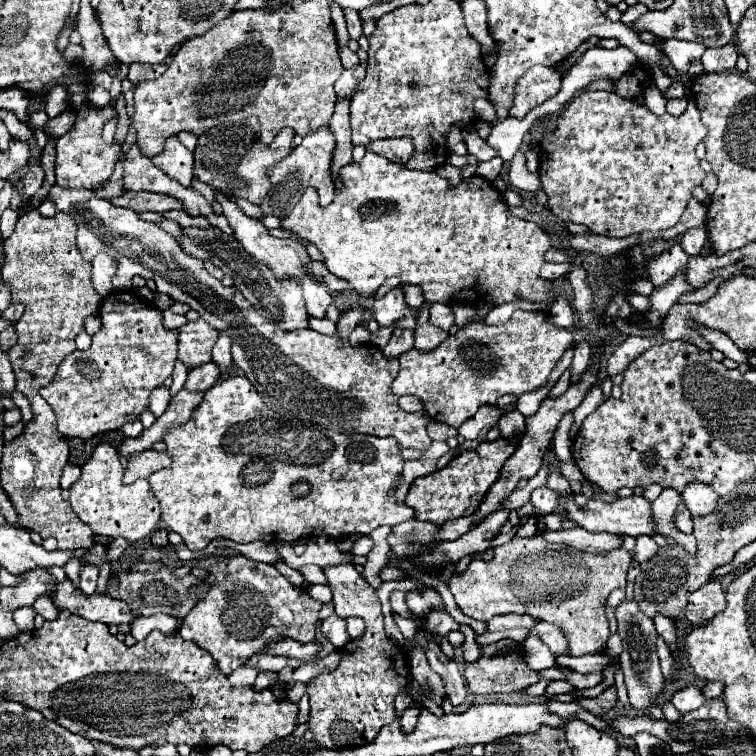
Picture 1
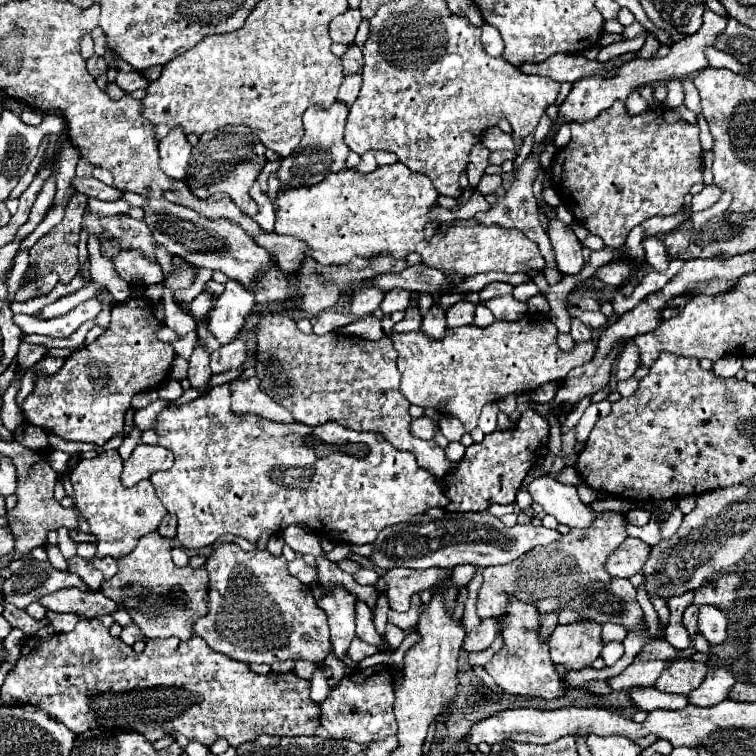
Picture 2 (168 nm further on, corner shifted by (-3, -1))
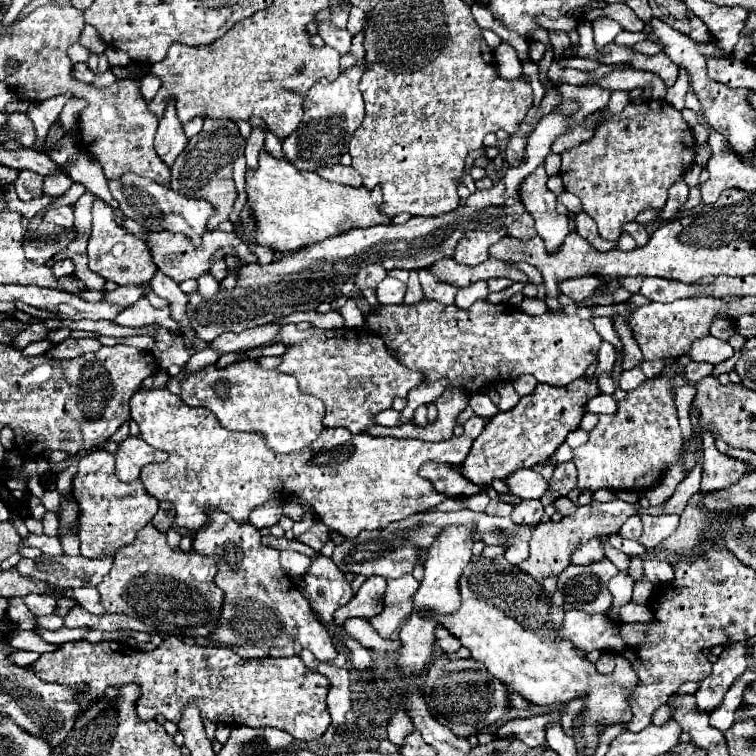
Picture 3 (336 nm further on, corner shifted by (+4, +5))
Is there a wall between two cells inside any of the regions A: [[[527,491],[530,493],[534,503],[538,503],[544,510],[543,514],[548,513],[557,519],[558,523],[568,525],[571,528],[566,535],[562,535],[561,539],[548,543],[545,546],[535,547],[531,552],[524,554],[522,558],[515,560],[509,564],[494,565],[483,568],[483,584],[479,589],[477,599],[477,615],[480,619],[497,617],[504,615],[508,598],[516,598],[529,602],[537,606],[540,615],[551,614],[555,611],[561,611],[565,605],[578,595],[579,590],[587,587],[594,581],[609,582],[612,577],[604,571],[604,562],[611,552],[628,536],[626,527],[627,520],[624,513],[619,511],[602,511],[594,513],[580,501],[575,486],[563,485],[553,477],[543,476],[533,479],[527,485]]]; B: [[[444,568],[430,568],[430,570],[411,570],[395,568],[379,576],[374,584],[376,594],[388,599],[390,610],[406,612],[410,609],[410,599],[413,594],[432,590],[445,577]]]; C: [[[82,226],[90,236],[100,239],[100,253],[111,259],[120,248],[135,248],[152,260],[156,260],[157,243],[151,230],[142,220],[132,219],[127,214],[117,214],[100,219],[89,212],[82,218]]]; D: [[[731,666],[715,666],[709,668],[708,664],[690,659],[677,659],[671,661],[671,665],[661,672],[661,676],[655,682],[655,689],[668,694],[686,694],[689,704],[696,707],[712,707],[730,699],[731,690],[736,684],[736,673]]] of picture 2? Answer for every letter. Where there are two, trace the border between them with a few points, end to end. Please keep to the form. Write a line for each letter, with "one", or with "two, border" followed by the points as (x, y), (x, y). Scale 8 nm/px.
A: two, border (596, 513), (586, 527), (571, 528)
B: one
C: one
D: two, border (710, 668), (706, 672), (701, 684), (688, 696)

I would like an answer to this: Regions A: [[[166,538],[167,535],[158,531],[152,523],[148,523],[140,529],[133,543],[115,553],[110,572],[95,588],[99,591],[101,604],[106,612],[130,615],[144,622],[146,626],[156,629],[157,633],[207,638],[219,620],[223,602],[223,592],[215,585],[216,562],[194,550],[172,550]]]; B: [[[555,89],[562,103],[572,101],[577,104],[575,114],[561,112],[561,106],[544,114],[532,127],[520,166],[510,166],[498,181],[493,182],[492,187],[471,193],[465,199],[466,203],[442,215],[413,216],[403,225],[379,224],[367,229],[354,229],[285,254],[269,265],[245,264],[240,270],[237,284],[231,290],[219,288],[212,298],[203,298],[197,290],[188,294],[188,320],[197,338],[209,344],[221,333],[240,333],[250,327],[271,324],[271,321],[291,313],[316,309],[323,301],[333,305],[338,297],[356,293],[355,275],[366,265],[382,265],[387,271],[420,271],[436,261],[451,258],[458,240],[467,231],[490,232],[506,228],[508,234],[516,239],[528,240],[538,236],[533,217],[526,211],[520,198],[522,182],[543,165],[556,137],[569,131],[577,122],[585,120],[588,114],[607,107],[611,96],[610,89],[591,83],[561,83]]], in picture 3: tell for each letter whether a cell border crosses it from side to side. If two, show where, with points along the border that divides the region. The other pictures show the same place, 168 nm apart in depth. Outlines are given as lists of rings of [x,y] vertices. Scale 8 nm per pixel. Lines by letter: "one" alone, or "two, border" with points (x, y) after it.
A: one
B: one

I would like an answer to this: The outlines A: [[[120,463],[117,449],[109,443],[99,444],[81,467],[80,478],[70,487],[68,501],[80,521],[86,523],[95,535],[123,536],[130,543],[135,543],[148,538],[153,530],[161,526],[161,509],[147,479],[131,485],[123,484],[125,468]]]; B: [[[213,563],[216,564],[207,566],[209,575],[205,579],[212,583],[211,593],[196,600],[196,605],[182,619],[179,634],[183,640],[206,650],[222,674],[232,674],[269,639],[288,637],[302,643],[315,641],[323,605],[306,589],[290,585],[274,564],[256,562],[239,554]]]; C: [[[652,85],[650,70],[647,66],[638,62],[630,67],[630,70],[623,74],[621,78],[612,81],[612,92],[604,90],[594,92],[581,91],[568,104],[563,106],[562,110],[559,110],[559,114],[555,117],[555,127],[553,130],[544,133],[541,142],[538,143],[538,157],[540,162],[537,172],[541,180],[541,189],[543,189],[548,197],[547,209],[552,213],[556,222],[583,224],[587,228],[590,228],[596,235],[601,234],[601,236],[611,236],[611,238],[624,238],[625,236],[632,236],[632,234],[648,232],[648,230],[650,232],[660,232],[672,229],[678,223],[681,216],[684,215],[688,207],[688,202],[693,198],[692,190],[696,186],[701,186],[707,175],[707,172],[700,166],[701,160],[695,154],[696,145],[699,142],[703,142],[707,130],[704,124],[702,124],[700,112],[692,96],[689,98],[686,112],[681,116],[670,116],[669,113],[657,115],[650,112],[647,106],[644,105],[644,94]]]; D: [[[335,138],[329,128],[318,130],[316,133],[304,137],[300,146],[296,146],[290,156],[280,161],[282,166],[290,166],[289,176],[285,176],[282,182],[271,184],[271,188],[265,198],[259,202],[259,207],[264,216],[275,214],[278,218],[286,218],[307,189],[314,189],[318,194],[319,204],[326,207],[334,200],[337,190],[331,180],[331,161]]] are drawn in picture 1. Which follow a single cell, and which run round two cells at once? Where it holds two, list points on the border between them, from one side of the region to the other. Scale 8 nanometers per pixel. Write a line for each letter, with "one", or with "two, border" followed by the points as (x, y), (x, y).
A: one
B: one
C: two, border (611, 92), (627, 99), (643, 105)
D: one

